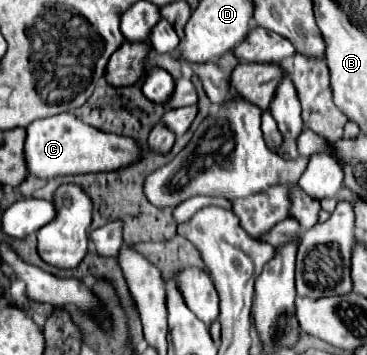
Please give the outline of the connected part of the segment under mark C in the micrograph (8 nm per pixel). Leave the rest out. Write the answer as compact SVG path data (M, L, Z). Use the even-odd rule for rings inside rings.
M57 114L51 118L35 120L27 126L25 156L29 174L39 178L55 178L65 174L111 172L127 168L141 160L141 146L133 138L99 132L73 114Z

